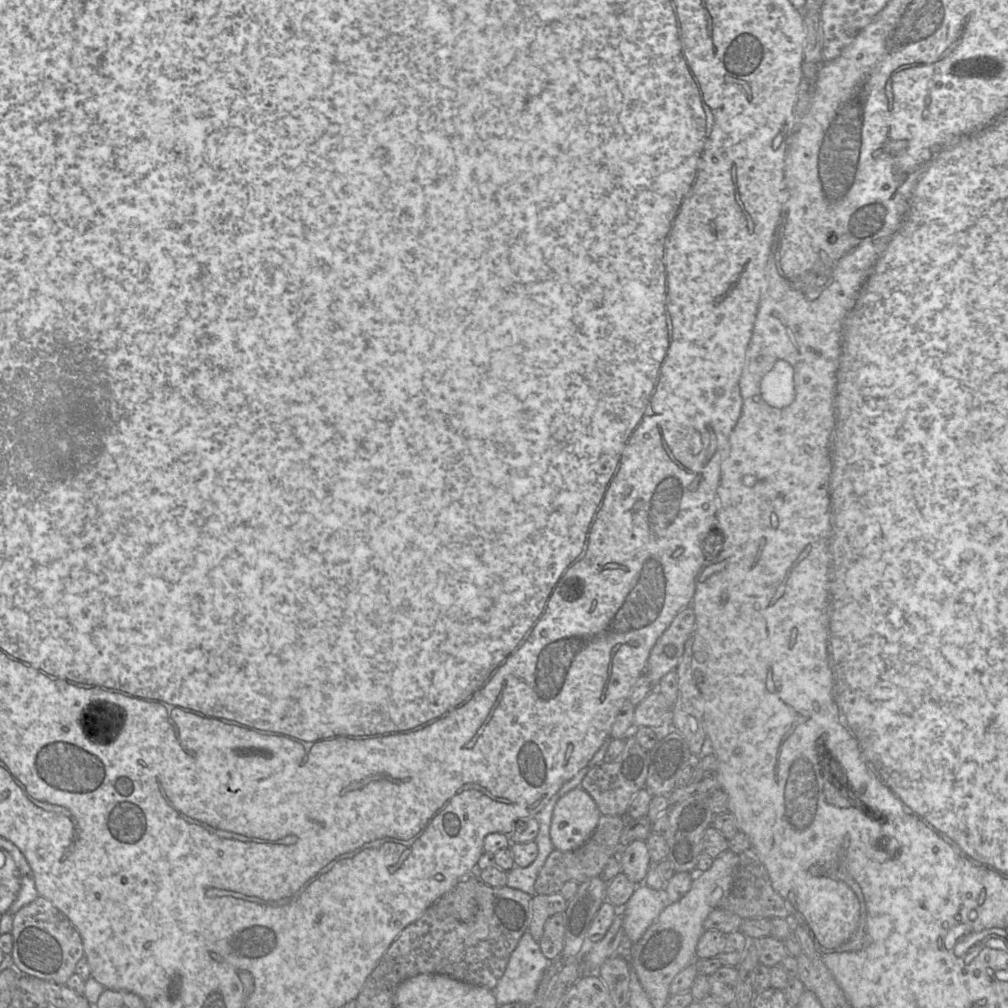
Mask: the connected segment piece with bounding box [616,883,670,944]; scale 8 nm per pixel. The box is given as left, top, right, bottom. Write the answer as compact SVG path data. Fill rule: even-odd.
M643 883L637 884L623 907L616 907L622 910L624 933L633 944L640 940L668 904L665 889L655 890Z

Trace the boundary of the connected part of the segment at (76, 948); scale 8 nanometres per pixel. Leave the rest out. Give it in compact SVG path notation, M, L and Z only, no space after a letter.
M38 896L13 915L11 935L13 968L20 975L66 984L75 973L77 962L84 956L82 939L76 927L66 915L42 896Z

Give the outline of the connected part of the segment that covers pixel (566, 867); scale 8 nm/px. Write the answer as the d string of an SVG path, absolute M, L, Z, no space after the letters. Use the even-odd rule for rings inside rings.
M602 815L590 839L580 848L573 851L554 849L547 857L535 882L535 893L550 895L559 893L567 881L581 884L593 877L600 876L608 860L619 848L620 836L626 823L626 816Z

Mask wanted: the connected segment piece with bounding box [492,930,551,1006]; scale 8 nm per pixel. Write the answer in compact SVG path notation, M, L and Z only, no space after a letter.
M527 930L511 953L504 974L492 989L498 1006L511 1002L531 1004L550 962Z

